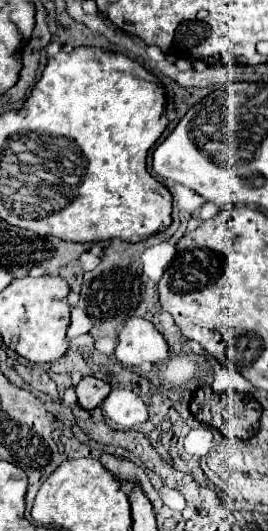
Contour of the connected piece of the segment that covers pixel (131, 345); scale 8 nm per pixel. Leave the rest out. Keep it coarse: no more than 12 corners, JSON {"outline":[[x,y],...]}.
{"outline":[[129,318],[115,356],[125,366],[161,362],[169,348],[145,318]]}

